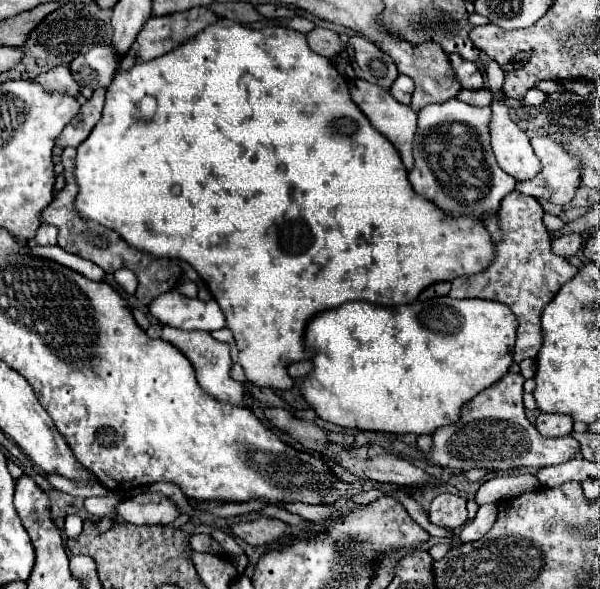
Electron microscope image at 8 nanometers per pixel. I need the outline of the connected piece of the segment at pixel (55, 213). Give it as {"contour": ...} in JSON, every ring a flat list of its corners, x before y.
{"contour":[[67,147,63,149,61,153,61,165,63,165,63,177,65,177,65,187,53,197,53,201,41,211,41,223,47,223,47,225,55,225,59,229,59,247,65,249,67,253,73,253,73,255,79,255,83,259,89,259,93,261,95,265,99,265,105,273,115,273,117,269,129,269,135,273,137,281,139,281,139,287,137,287,137,299,147,305,151,299,155,299,159,293,165,293,165,291,171,291,177,281,183,277,183,271,181,267,175,263,175,261,169,261,169,259,155,259,143,251,137,251,133,247,129,247,115,231,111,229,103,229,99,223,95,221,83,221,75,209,73,209,73,197,75,197,75,181,73,181,73,165,75,165,75,149]]}

